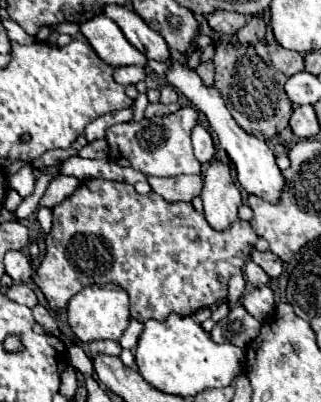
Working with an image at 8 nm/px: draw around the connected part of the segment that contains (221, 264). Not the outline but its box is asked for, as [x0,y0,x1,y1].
[35,180,257,322]

